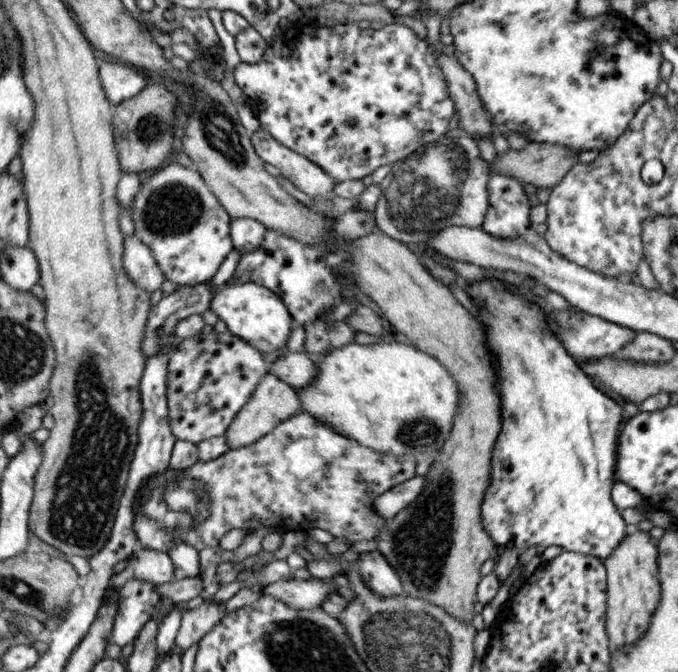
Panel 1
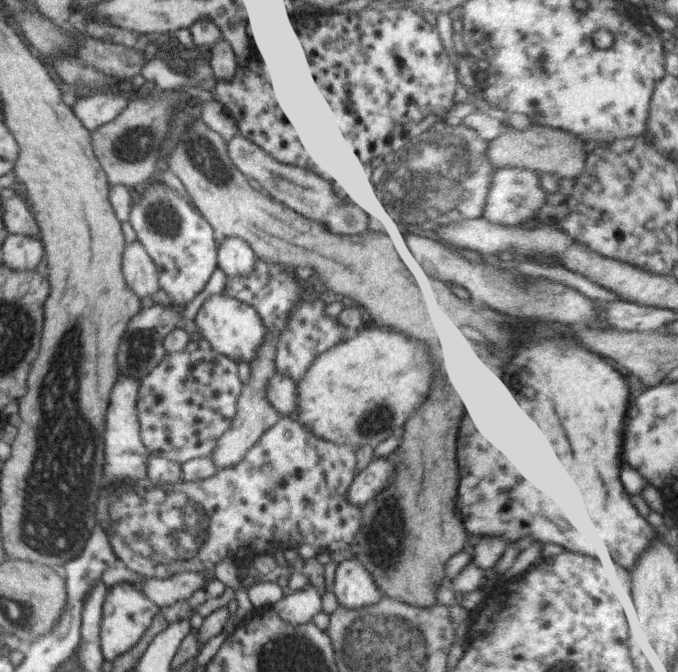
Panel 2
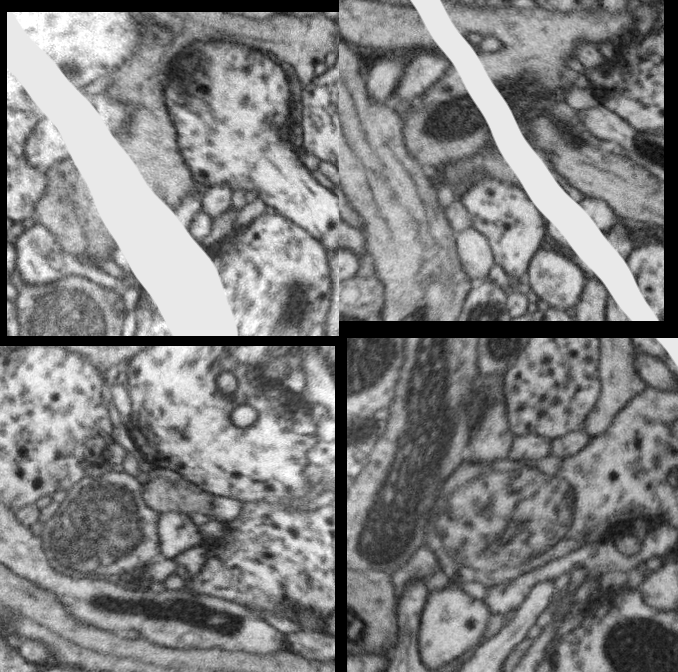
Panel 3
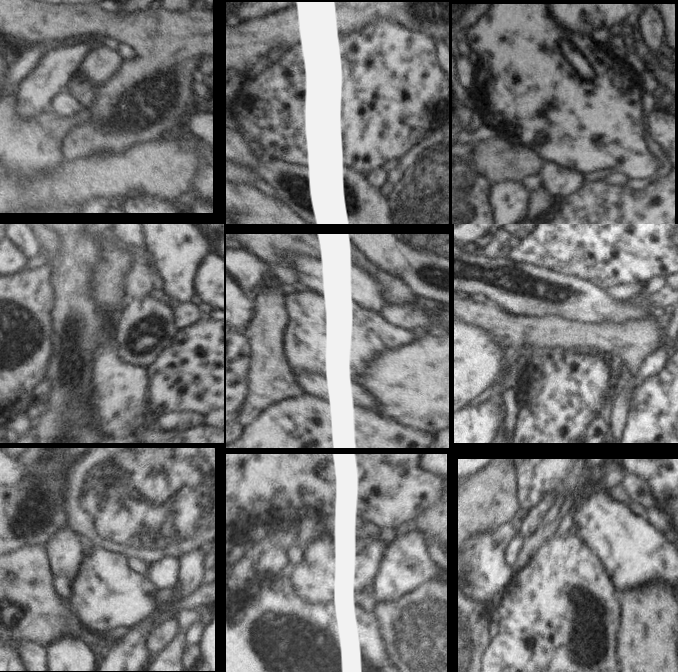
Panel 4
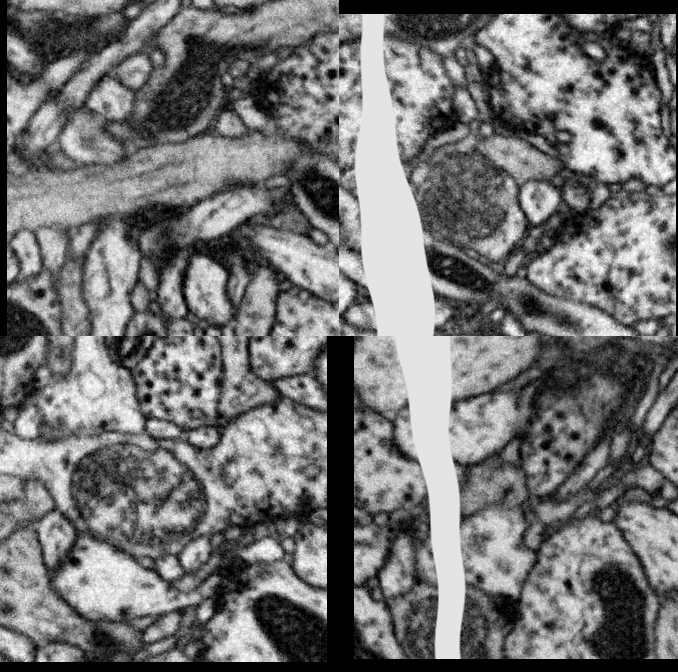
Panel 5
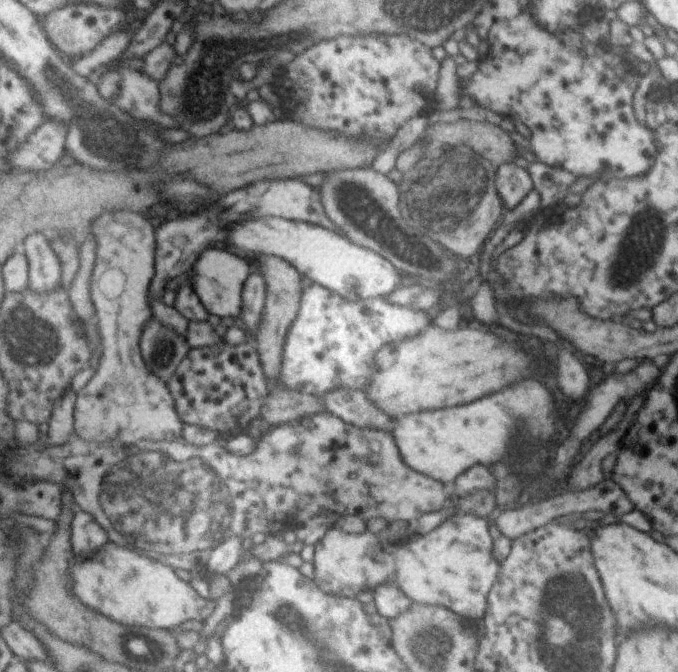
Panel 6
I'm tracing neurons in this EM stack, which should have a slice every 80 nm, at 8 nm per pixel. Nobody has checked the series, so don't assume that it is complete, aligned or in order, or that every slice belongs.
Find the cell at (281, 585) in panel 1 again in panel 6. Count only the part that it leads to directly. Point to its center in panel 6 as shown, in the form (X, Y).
(452, 567)

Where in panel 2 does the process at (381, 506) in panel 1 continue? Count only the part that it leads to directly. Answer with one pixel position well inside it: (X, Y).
(378, 475)

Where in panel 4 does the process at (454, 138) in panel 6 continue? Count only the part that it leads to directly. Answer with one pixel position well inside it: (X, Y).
(500, 161)

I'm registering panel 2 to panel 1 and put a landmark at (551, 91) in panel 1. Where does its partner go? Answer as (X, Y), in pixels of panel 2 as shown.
(561, 75)

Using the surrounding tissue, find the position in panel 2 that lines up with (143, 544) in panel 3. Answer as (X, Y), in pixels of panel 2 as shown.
(467, 204)

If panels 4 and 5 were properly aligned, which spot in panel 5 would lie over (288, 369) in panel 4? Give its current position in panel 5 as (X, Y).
(255, 372)

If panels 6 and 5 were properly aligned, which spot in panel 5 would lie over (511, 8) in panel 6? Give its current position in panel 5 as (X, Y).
(528, 20)

